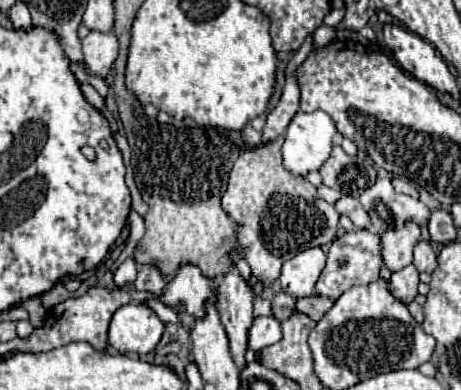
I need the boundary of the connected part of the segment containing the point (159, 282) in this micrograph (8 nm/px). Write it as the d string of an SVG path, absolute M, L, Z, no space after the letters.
M141 265L133 285L137 289L143 289L143 291L163 291L165 279L163 279L161 271L155 265Z

